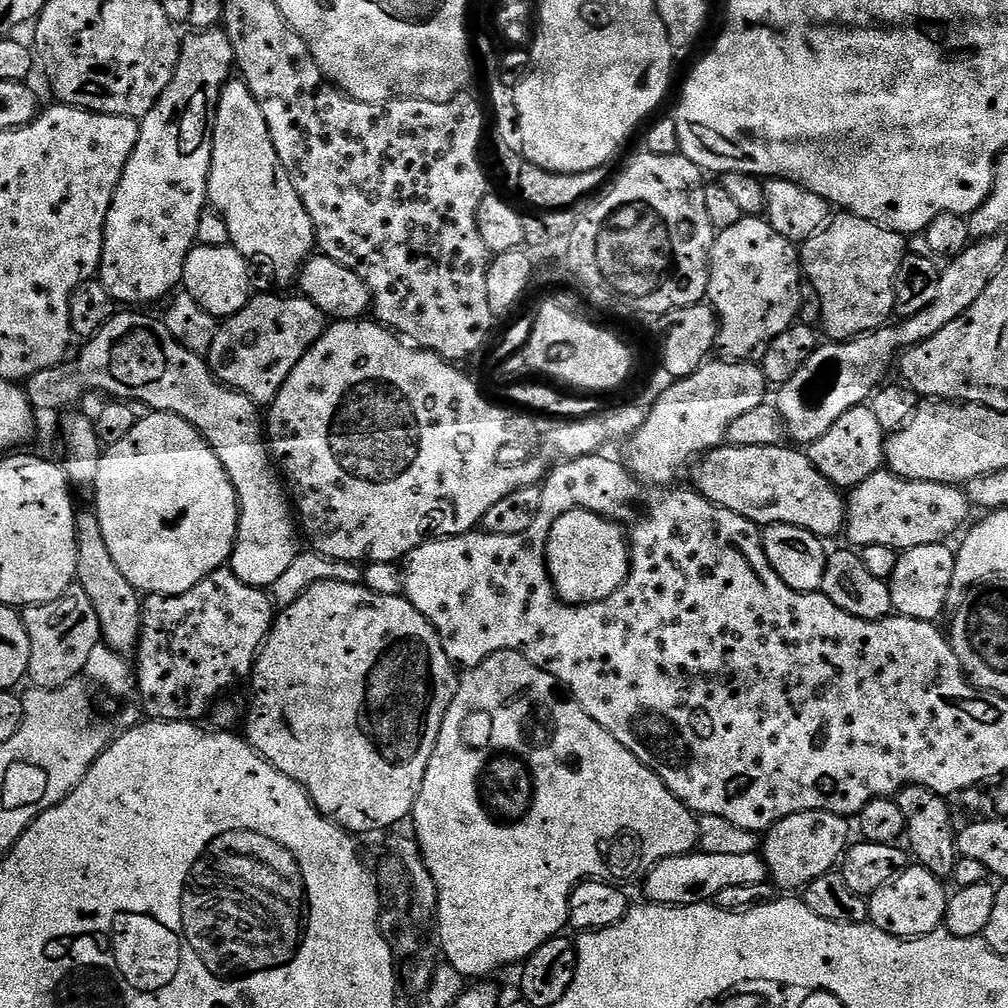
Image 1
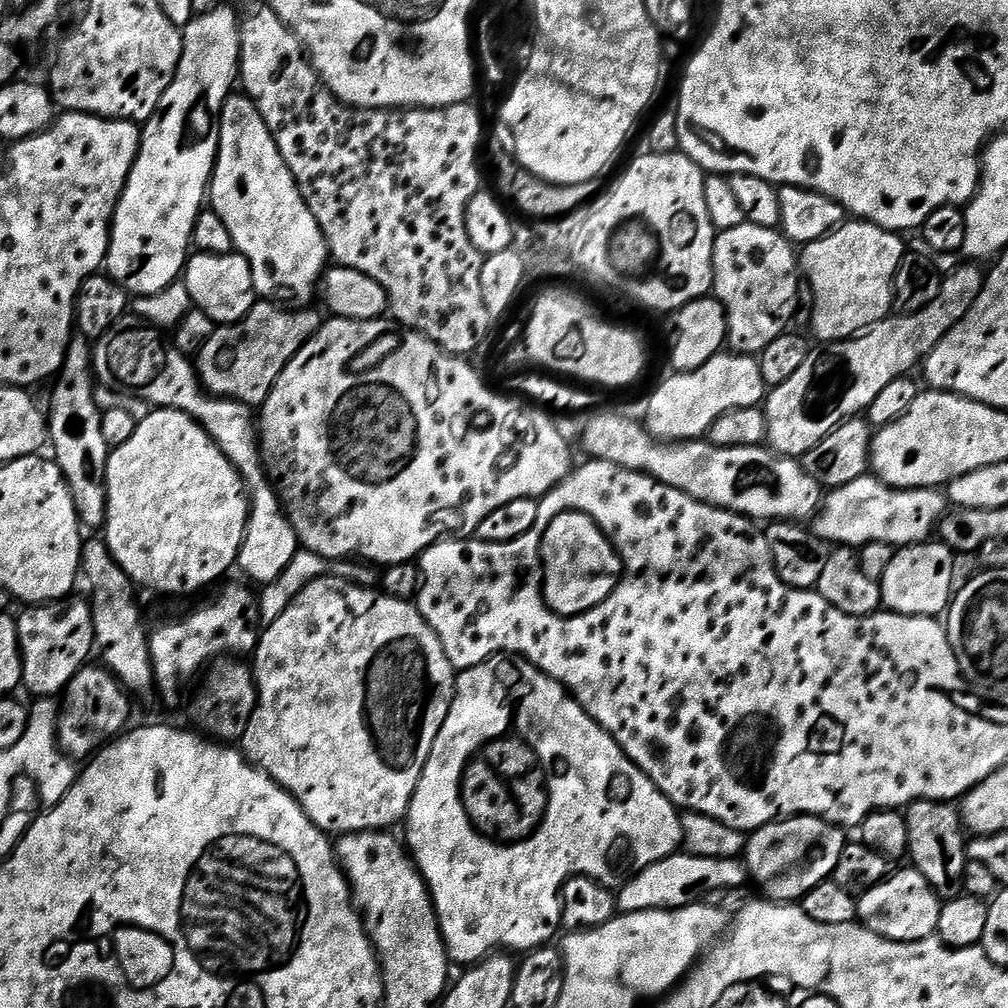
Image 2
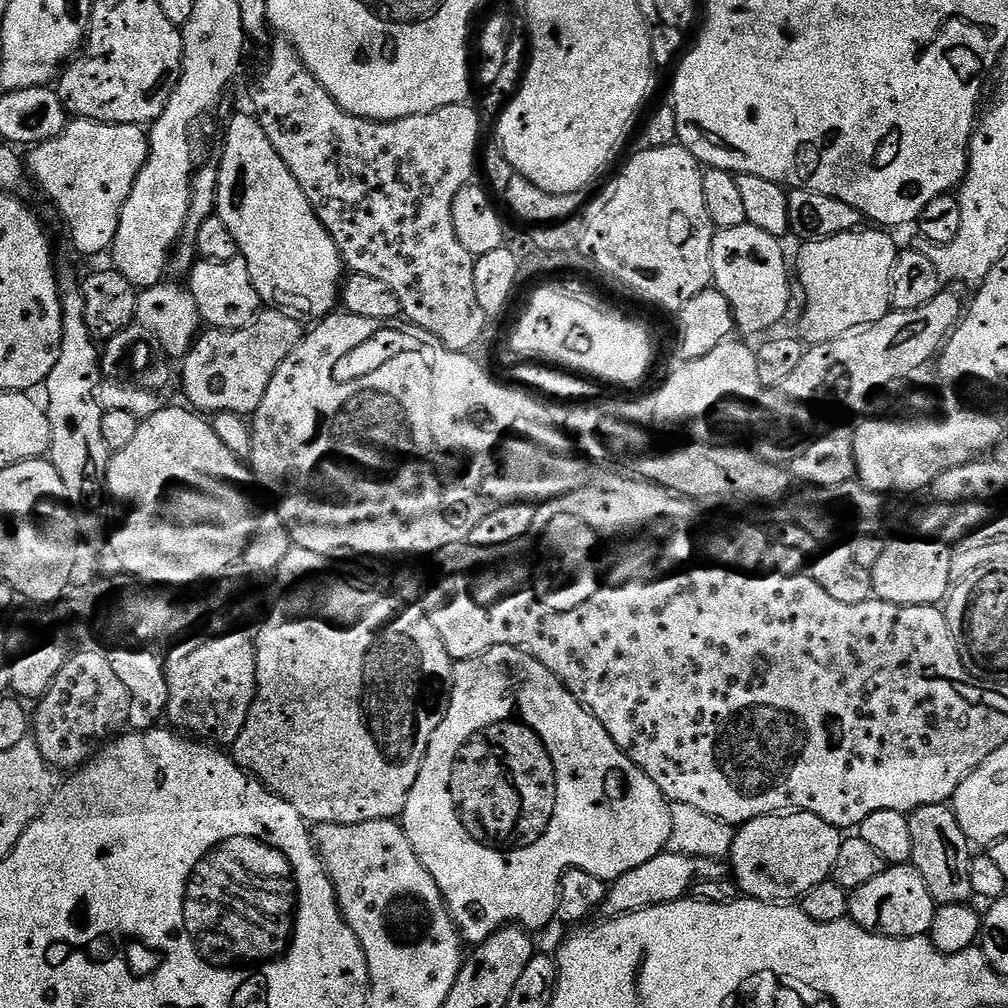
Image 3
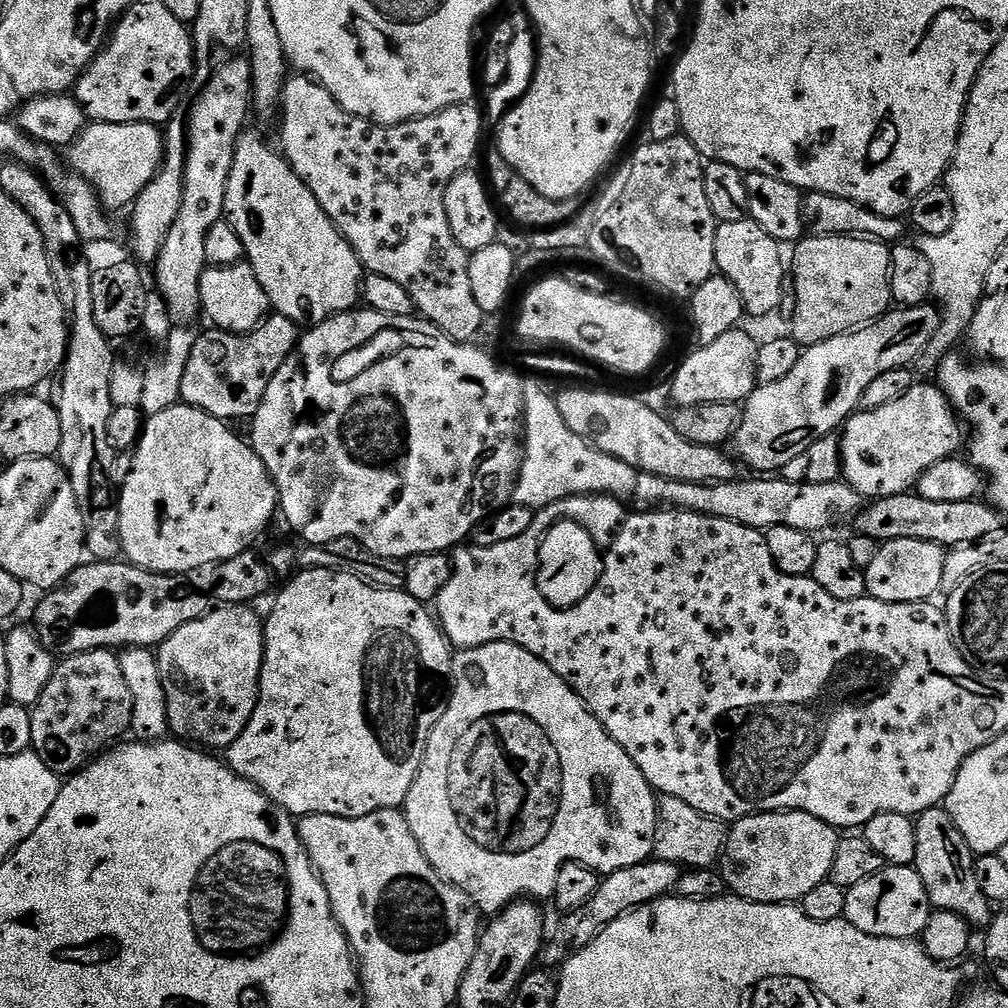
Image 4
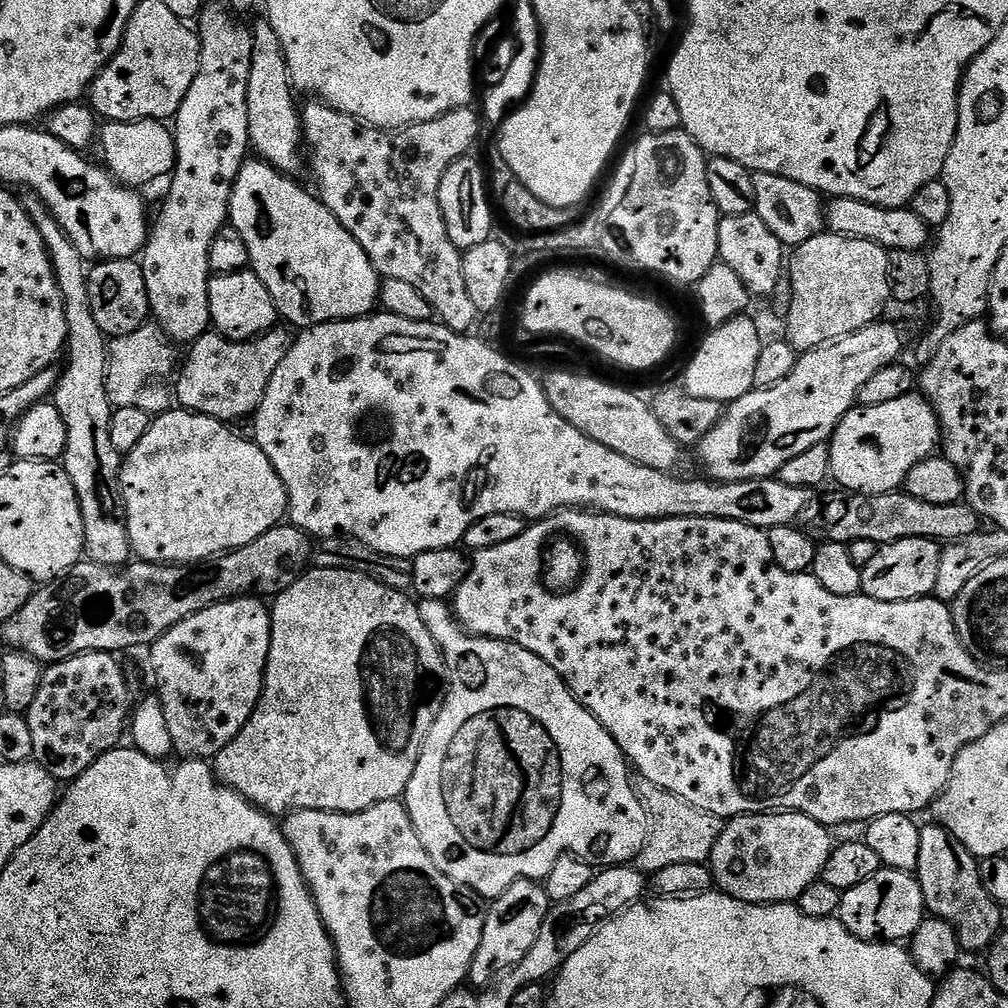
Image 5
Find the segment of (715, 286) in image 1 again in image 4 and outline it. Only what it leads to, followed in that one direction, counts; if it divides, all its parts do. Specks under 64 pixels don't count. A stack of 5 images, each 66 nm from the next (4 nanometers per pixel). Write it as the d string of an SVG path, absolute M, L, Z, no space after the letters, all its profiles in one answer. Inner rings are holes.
M750 218L738 222L717 223L714 238L716 272L725 276L736 287L744 311L751 316L768 316L777 311L782 298L782 280L786 273L786 260L780 257L782 245L779 240L770 238L762 226Z

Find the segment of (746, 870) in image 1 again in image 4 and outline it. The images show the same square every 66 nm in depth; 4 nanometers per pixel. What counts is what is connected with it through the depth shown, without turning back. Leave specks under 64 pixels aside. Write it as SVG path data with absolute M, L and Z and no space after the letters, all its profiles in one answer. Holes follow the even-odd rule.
M655 858L646 860L638 866L626 866L617 872L607 873L601 879L598 890L582 907L576 908L574 911L567 913L563 917L564 921L556 928L556 933L551 933L550 939L543 946L542 960L548 964L563 965L564 961L574 952L581 952L583 948L590 942L594 942L594 938L598 938L598 934L602 934L602 930L606 926L610 926L610 922L614 922L622 914L632 912L635 908L640 908L647 900L661 899L673 891L676 883L680 880L682 868L679 864L671 864L665 860L657 860Z

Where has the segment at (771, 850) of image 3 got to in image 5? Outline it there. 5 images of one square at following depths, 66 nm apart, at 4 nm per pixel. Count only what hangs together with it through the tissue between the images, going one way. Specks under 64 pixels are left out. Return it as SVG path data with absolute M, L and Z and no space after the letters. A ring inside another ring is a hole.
M754 812L750 816L731 817L721 827L718 842L714 842L714 850L707 860L712 869L715 887L727 896L741 900L747 904L787 904L799 901L802 890L806 890L820 879L826 866L826 858L830 858L834 847L834 839L827 827L819 824L801 812Z

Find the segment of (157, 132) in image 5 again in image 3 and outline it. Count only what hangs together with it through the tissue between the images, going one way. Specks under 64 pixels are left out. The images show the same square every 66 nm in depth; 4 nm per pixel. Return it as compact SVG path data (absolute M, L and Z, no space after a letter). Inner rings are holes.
M76 118L64 128L58 139L37 144L31 149L32 157L27 157L27 167L66 220L78 252L98 254L106 252L115 243L122 206L129 198L142 166L146 166L148 146L148 132L139 124L104 124L101 120Z

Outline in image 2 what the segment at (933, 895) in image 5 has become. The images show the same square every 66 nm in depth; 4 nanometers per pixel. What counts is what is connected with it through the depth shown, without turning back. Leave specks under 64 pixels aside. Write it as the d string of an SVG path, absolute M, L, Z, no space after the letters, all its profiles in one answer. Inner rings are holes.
M915 800L908 805L904 821L908 827L907 855L912 856L911 867L917 868L930 882L930 886L941 898L951 898L964 892L964 867L969 858L966 851L966 832L962 827L962 817L951 803L943 800Z

